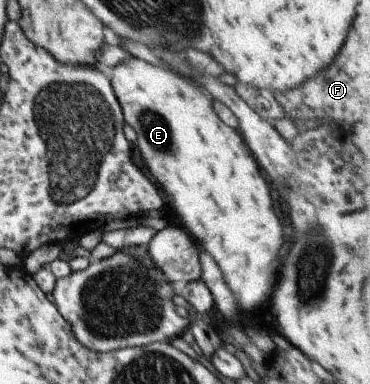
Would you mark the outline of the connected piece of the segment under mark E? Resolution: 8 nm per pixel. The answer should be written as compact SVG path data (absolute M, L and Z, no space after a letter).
M131 55L126 62L111 67L107 73L125 122L137 134L135 145L139 146L142 160L146 162L148 172L162 186L165 198L172 198L172 206L185 230L216 260L237 304L244 310L258 308L276 288L284 230L272 210L270 188L262 178L259 164L244 138L237 129L224 124L216 116L212 106L214 99L208 98L210 96L203 88L191 84L190 80L178 76L176 72Z

